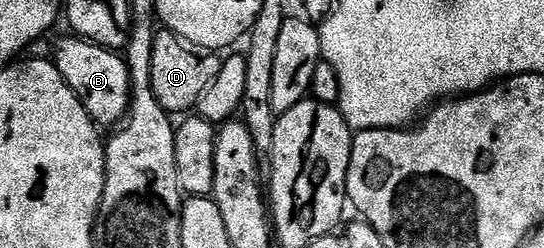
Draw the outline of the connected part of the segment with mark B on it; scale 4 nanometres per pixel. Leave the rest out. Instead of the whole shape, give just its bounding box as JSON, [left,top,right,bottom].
[54,35,131,126]

